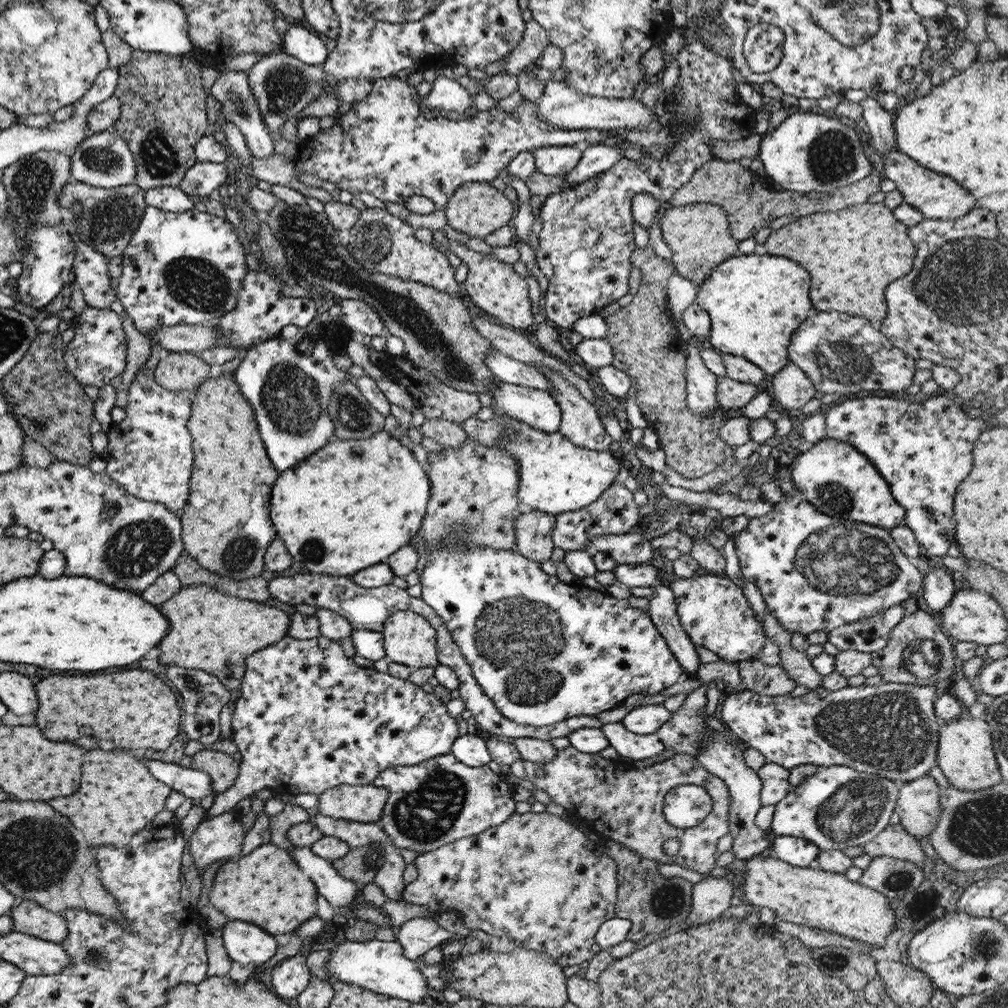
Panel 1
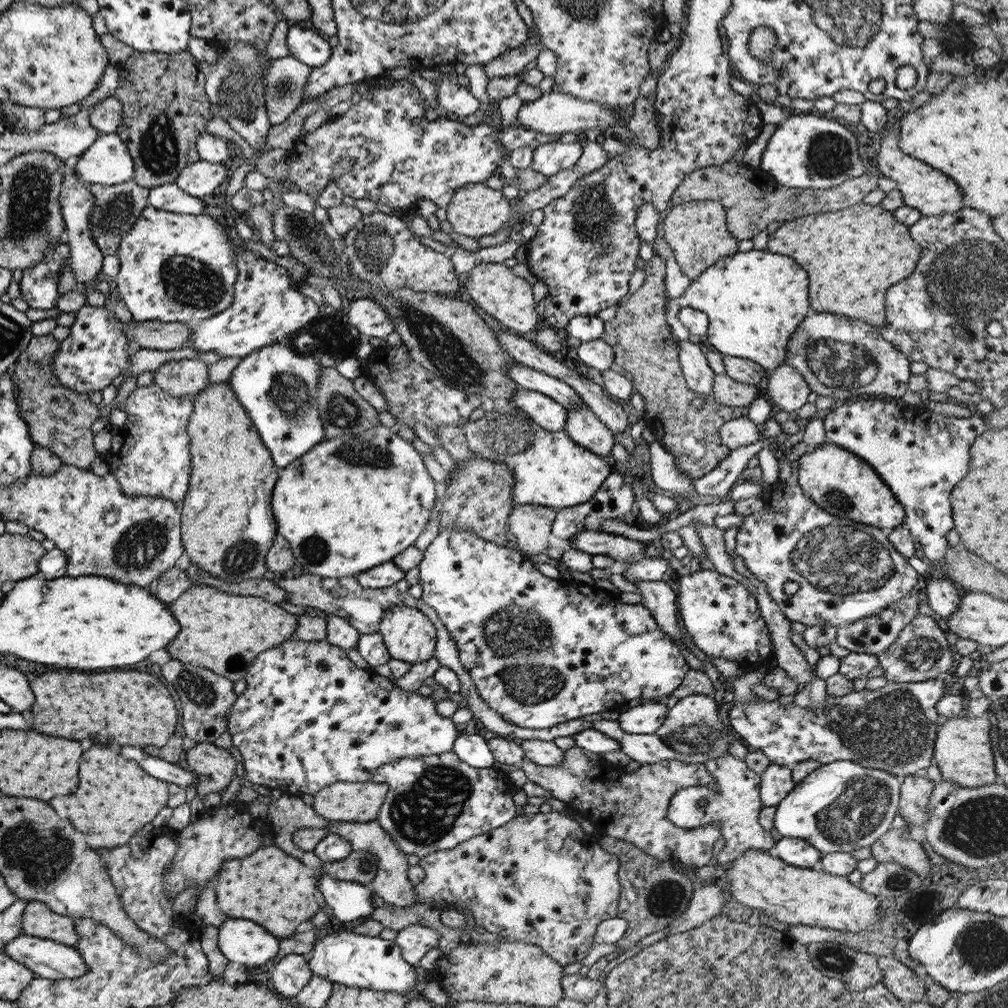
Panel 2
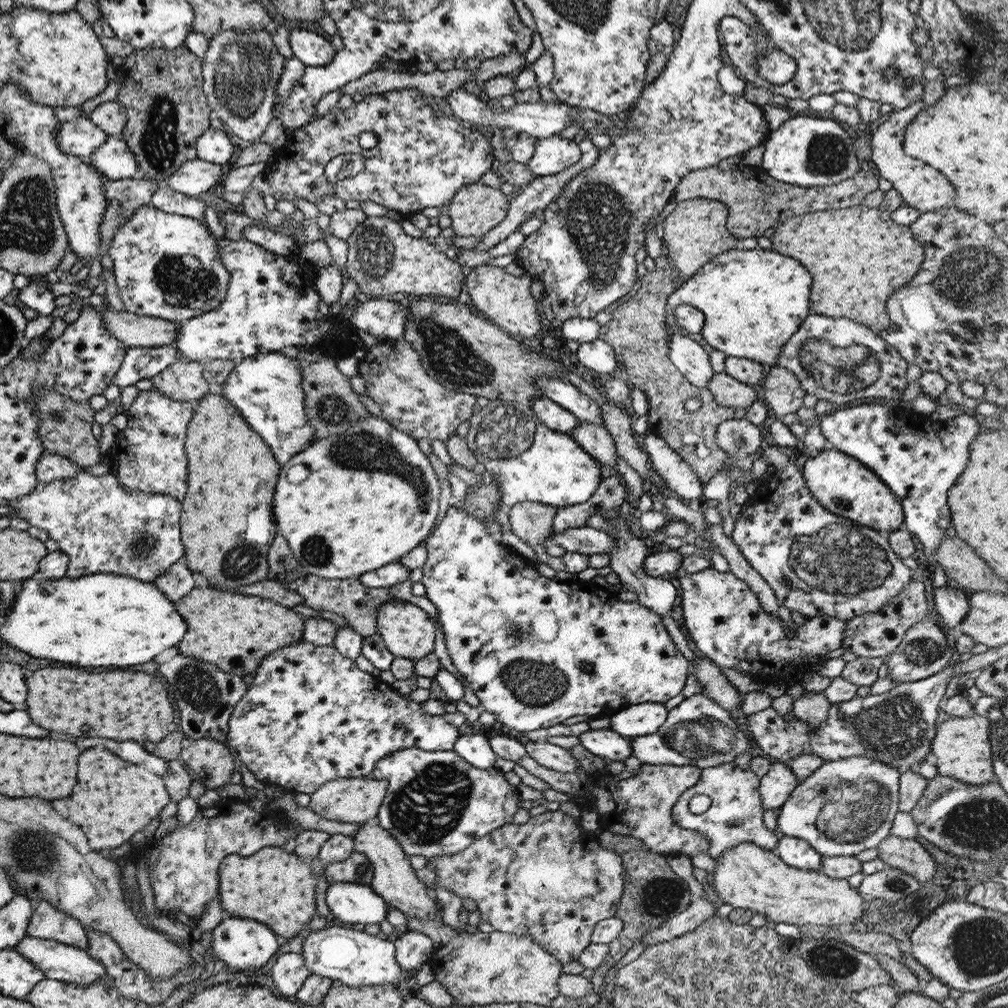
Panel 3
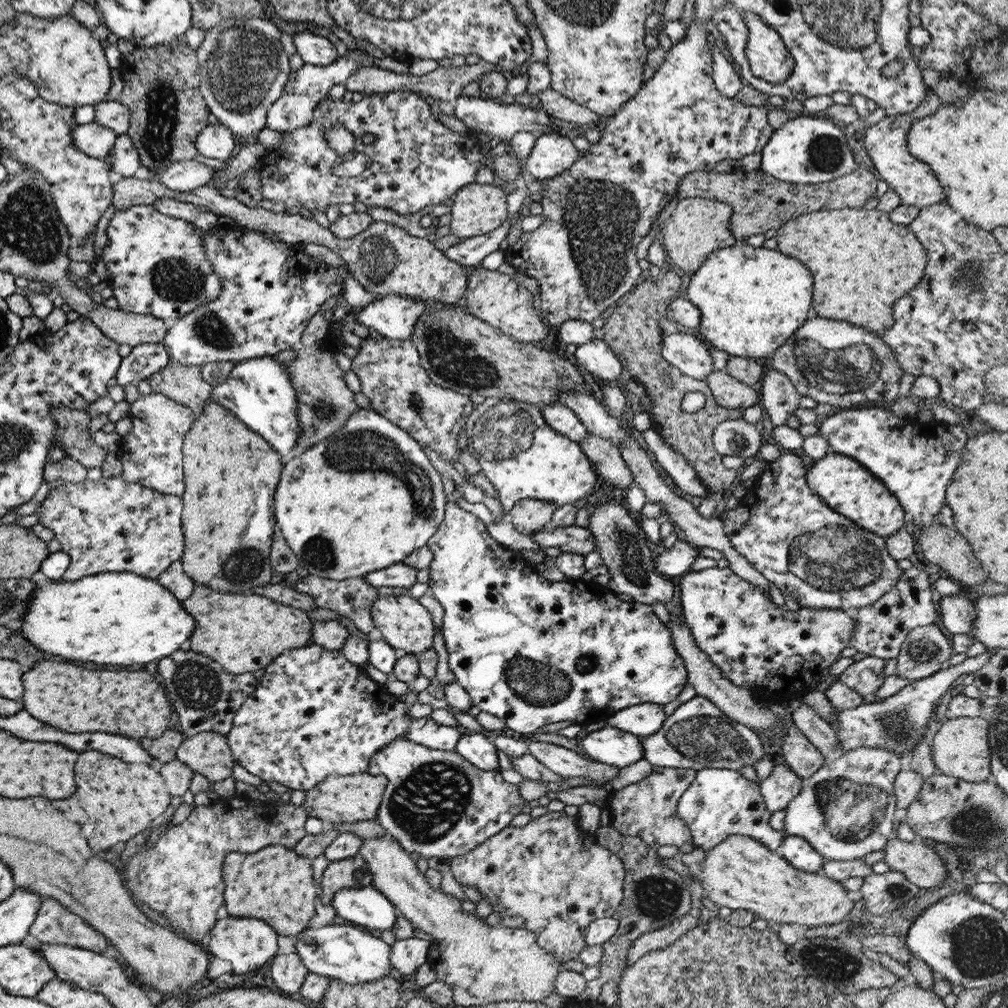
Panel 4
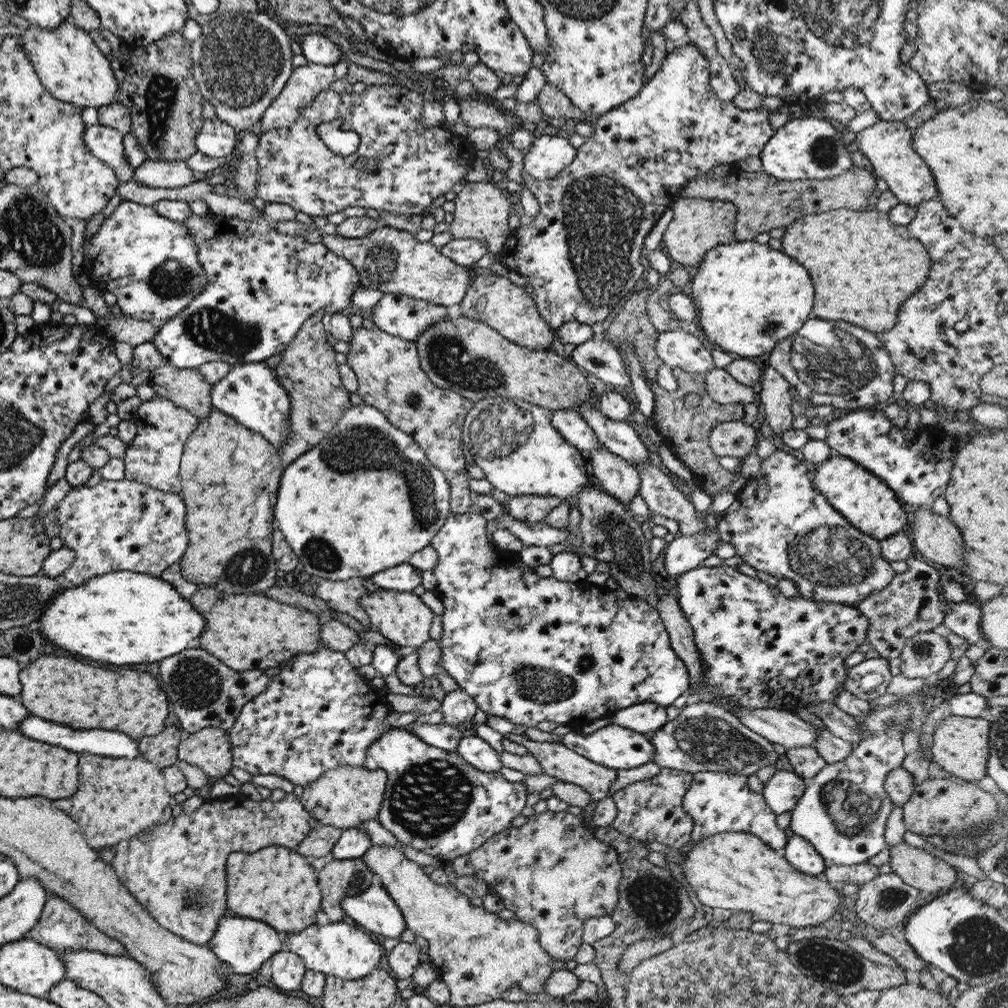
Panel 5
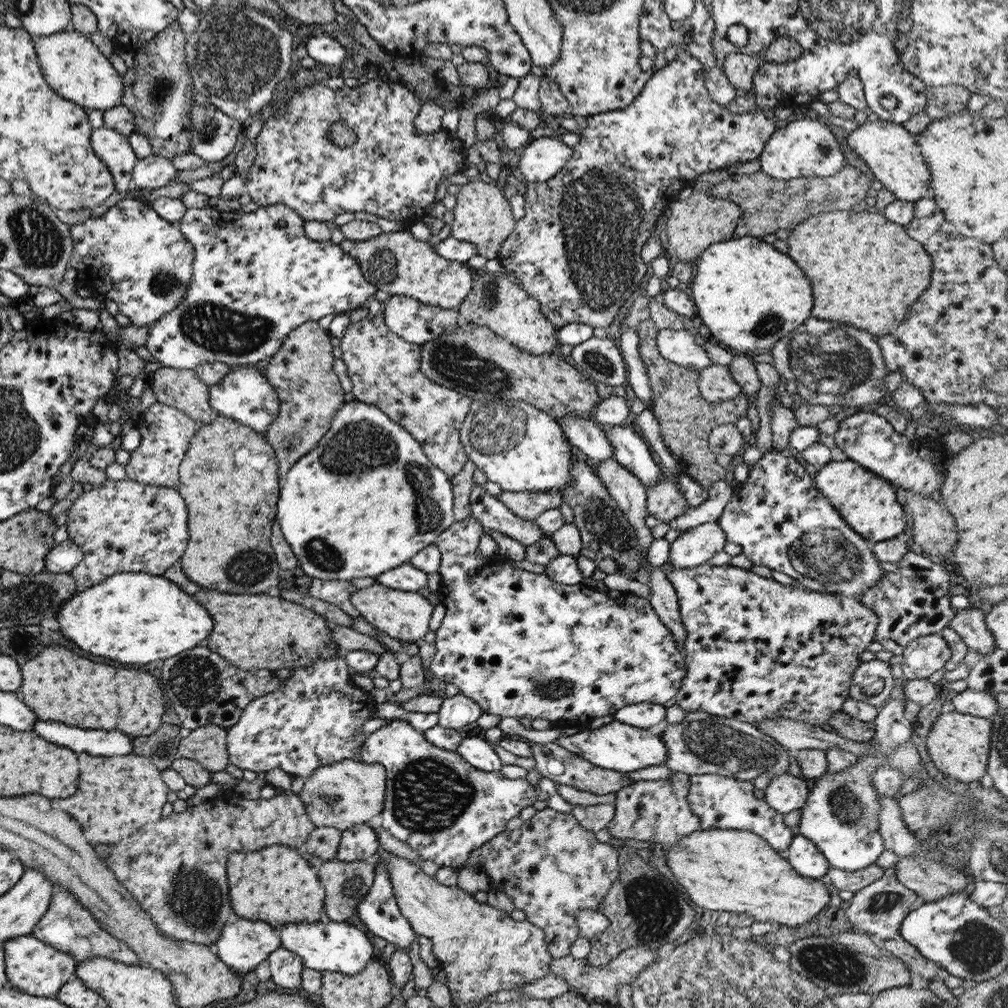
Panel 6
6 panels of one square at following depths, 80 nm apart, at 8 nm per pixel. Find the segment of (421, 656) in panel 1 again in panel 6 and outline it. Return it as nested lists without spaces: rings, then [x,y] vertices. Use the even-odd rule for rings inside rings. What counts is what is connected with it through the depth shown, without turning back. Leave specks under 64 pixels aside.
[[[376,581],[369,587],[351,593],[350,603],[361,619],[399,641],[417,642],[427,631],[432,606],[421,594],[387,588]]]

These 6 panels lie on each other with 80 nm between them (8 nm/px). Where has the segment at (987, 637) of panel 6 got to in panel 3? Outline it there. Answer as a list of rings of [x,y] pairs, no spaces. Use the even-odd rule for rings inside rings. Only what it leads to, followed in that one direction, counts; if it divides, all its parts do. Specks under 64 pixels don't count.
[[[953,584],[933,589],[933,608],[939,614],[941,622],[949,628],[954,628],[963,620],[968,609],[968,593]]]

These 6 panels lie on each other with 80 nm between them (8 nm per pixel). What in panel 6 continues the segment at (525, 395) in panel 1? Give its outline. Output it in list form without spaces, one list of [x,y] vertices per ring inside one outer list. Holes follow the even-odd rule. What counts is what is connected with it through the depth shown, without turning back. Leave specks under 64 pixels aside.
[[[563,416],[557,423],[568,444],[590,463],[603,462],[613,458],[613,449],[603,434],[602,428],[591,422],[590,418]]]

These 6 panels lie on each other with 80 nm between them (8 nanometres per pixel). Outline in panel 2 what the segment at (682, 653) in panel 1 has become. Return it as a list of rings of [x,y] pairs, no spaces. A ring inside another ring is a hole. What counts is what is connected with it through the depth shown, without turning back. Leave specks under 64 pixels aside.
[[[636,580],[631,582],[641,595],[640,604],[651,613],[664,635],[674,645],[683,644],[683,632],[677,627],[675,621],[676,595],[671,586],[661,580]]]

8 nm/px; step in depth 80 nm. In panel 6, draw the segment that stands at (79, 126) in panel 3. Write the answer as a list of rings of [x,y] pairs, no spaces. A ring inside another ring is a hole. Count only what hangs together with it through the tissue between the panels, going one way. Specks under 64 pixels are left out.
[[[105,127],[92,128],[90,132],[92,151],[106,164],[111,173],[114,190],[121,198],[130,186],[130,176],[138,159],[127,142],[126,136]]]

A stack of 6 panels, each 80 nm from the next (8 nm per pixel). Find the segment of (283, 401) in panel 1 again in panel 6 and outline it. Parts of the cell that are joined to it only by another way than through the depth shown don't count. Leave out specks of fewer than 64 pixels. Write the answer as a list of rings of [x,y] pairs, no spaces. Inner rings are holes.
[[[242,365],[235,371],[228,371],[219,383],[208,388],[209,406],[213,407],[217,415],[263,434],[266,432],[265,429],[269,429],[269,425],[275,421],[275,414],[279,408],[277,396],[267,382],[261,371]]]

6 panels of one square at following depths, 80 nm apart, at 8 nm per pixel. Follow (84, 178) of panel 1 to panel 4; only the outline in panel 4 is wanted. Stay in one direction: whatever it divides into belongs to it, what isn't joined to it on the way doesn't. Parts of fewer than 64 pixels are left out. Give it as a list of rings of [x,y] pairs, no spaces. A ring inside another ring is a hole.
[[[126,133],[115,137],[105,161],[113,172],[119,172],[123,177],[132,177],[141,165],[132,140]]]

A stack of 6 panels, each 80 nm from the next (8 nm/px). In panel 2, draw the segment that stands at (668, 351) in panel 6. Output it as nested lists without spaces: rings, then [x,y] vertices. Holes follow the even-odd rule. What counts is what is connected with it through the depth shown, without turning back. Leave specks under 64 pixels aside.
[[[677,341],[677,355],[682,375],[687,384],[687,389],[695,393],[697,398],[690,404],[695,409],[700,409],[703,402],[700,401],[703,395],[711,396],[714,372],[709,368],[704,352],[699,345],[691,341]]]

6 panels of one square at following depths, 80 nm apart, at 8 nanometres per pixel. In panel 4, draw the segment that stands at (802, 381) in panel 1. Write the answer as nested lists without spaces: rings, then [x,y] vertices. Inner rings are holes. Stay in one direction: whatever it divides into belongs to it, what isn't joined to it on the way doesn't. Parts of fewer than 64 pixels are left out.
[[[772,368],[762,376],[757,388],[759,393],[758,405],[763,407],[763,413],[768,416],[771,425],[773,427],[785,425],[786,420],[798,408],[800,398],[799,392],[794,390],[791,381],[782,372]]]

